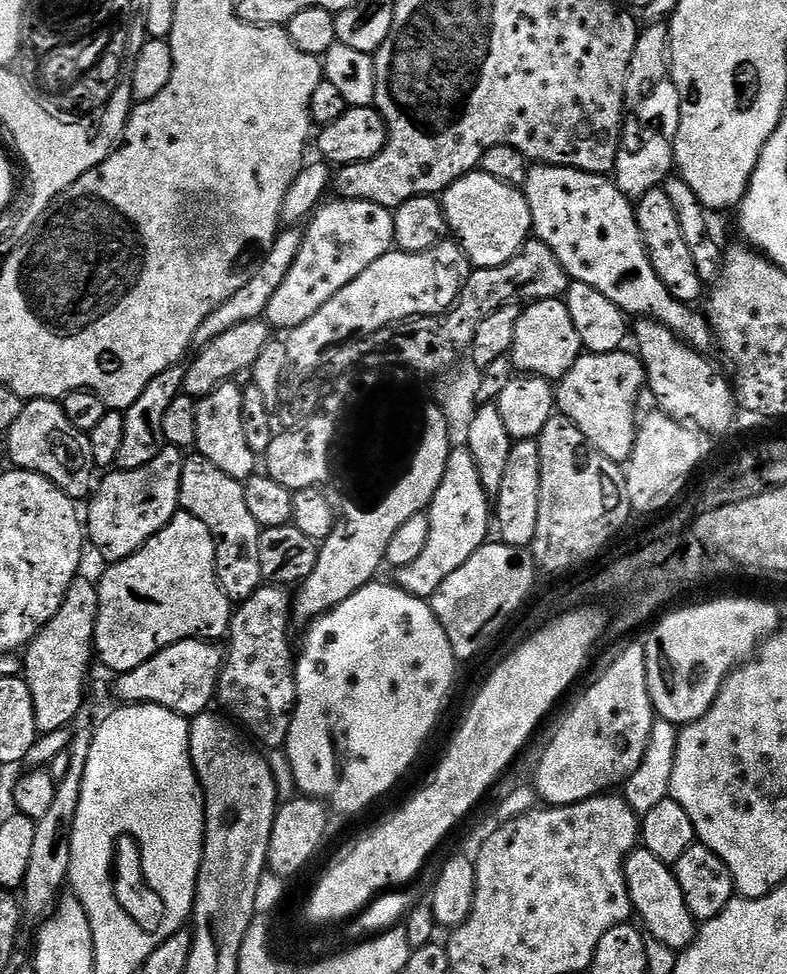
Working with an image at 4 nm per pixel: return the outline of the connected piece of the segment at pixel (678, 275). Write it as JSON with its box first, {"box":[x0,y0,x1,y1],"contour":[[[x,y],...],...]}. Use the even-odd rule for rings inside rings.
{"box":[634,187,706,306],"contour":[[[663,187],[646,190],[646,194],[638,197],[634,204],[638,230],[642,234],[644,248],[650,258],[650,266],[654,266],[654,274],[662,278],[662,286],[670,290],[676,300],[689,306],[695,305],[696,299],[701,299],[706,284],[698,278],[698,269],[694,266],[694,257],[686,247],[682,238],[682,226],[678,223],[678,214],[674,214],[674,206],[670,198],[666,198]],[[701,291],[701,292],[700,292]]]}

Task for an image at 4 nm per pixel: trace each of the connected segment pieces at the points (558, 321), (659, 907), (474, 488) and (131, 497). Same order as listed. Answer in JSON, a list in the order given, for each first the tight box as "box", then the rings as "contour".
[{"box":[510,299,585,382],"contour":[[[563,299],[538,300],[527,306],[521,311],[518,326],[514,326],[510,363],[517,373],[558,382],[585,351],[584,343],[578,338],[578,330],[574,330],[574,321]]]},{"box":[624,846,698,950],"contour":[[[643,846],[637,847],[624,861],[624,884],[632,899],[635,915],[640,915],[639,923],[646,929],[647,935],[658,938],[658,942],[666,942],[666,946],[677,950],[683,950],[692,943],[692,937],[698,931],[698,924],[686,906],[686,898],[682,898],[682,888],[678,886],[676,873],[669,865],[658,862],[658,858],[654,858],[654,854],[650,854]]]},{"box":[394,446,490,600],"contour":[[[466,446],[451,449],[445,476],[426,511],[430,526],[426,547],[410,566],[402,566],[394,572],[396,587],[420,600],[431,598],[438,586],[442,586],[458,566],[463,566],[466,558],[479,550],[490,536],[490,497],[478,478],[478,466],[474,466],[474,458]]]},{"box":[86,446,185,562],"contour":[[[171,446],[161,447],[154,462],[134,470],[112,470],[104,481],[95,485],[86,512],[86,536],[100,551],[104,562],[115,562],[133,556],[158,530],[171,522],[180,508],[180,483],[185,453]]]}]

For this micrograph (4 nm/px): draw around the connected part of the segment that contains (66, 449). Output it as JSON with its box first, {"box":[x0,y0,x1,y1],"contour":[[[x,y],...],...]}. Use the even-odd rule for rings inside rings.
{"box":[6,400,94,502],"contour":[[[55,400],[27,401],[22,414],[18,414],[18,422],[14,422],[12,429],[6,433],[6,440],[8,456],[16,463],[13,465],[17,469],[42,474],[77,502],[83,501],[93,491],[94,465],[88,433],[70,423],[70,418],[66,418],[64,413],[63,403]]]}

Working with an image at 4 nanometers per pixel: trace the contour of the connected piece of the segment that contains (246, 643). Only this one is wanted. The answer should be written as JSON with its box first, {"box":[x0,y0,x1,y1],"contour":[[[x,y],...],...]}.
{"box":[216,583,296,749],"contour":[[[265,583],[251,596],[239,601],[232,613],[232,625],[228,627],[226,662],[220,667],[220,677],[216,682],[216,700],[225,708],[223,711],[253,741],[261,740],[268,748],[283,749],[287,745],[292,711],[296,708],[294,648],[292,652],[292,640],[288,637],[288,624],[292,620],[292,598],[293,593],[287,587]]]}

